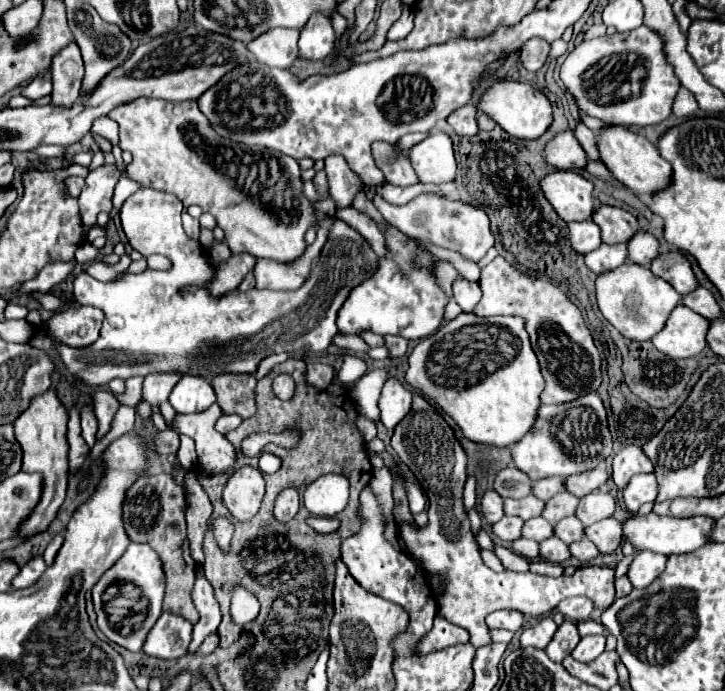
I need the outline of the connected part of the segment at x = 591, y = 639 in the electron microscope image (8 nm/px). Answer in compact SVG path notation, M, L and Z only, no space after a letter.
M584 636L580 640L580 644L574 648L572 656L578 662L586 662L588 664L590 660L596 660L604 652L604 644L606 644L604 636Z

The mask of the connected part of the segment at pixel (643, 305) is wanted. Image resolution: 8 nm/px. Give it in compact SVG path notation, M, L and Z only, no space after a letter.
M626 262L596 278L596 300L598 300L598 308L602 316L622 336L630 340L650 340L656 332L664 328L680 296L678 292L674 292L674 288L666 280L654 276L646 266Z

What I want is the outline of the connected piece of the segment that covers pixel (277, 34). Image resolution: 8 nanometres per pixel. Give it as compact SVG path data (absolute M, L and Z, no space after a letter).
M274 28L252 40L248 44L248 50L258 62L288 70L298 58L298 34L298 30Z

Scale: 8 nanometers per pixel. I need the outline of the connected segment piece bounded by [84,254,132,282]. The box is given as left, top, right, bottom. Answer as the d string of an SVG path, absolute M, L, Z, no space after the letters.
M120 256L120 262L118 264L114 264L114 266L106 266L106 264L100 264L98 260L94 260L92 264L88 264L84 270L92 276L92 278L96 278L96 280L100 280L100 282L104 282L104 280L110 280L110 278L114 278L116 274L120 274L120 272L124 272L128 266L130 266L130 256Z

